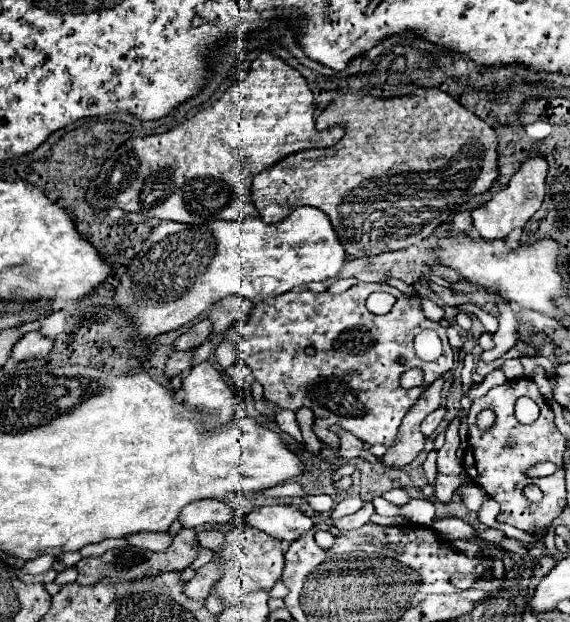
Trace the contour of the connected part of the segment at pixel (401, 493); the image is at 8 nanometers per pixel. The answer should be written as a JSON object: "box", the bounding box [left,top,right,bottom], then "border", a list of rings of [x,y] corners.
{"box":[381,487,411,505],"border":[[[397,487],[397,489],[391,489],[391,491],[387,491],[387,493],[383,493],[381,495],[385,501],[389,501],[389,503],[393,503],[393,505],[405,505],[411,497],[409,497],[409,493],[407,493],[407,489],[403,489],[403,487]]]}

